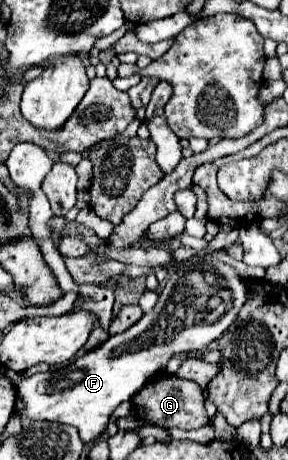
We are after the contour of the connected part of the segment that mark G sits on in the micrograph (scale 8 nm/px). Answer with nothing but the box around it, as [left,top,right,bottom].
[135,375,209,429]

